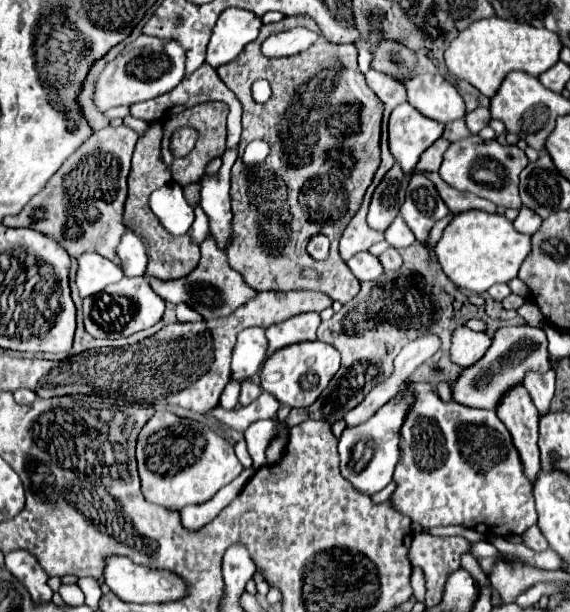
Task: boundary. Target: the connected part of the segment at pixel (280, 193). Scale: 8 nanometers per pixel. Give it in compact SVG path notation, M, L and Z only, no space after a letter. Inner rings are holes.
M286 16L284 20L276 24L266 24L260 29L260 35L254 42L242 50L234 62L228 62L226 66L220 66L216 72L222 78L222 82L238 96L238 100L244 106L242 112L242 140L240 140L240 154L244 152L246 144L250 140L266 140L270 144L270 156L252 168L246 168L242 164L242 158L236 160L232 168L232 240L226 246L228 262L238 270L248 286L252 286L256 292L262 290L320 290L328 294L332 300L338 300L342 304L350 302L358 290L360 282L350 274L350 268L338 254L338 240L352 220L352 216L358 212L364 192L372 182L374 172L380 164L380 122L384 106L380 98L366 86L362 72L356 68L356 46L354 44L342 44L332 46L322 36L300 54L286 56L284 58L266 58L262 54L262 42L270 34L286 32L296 26L308 28L316 34L320 34L316 22L310 16ZM256 80L268 80L272 86L272 96L266 104L258 104L252 98L250 86ZM314 234L324 234L330 238L330 256L322 262L312 260L312 256L306 252L306 244ZM302 270L314 270L318 276L314 280L304 278Z

